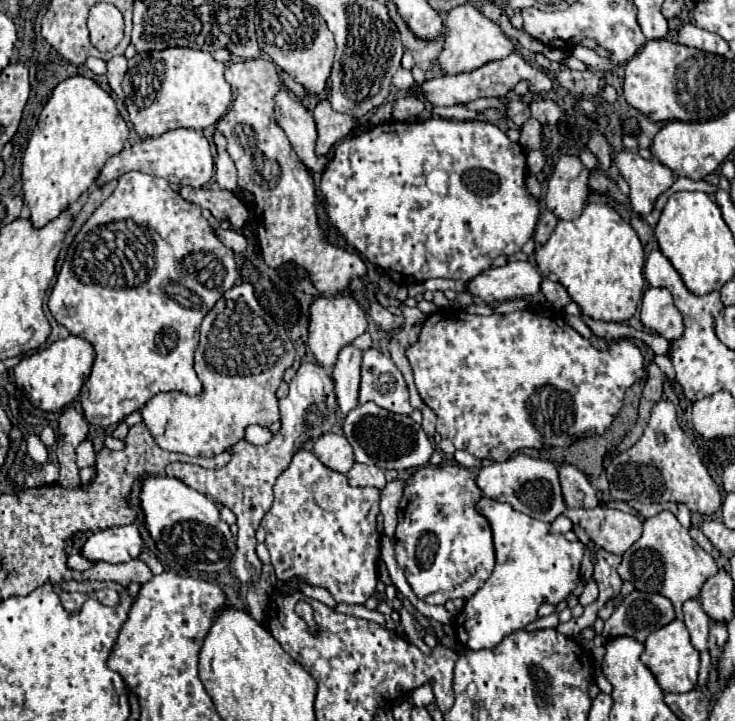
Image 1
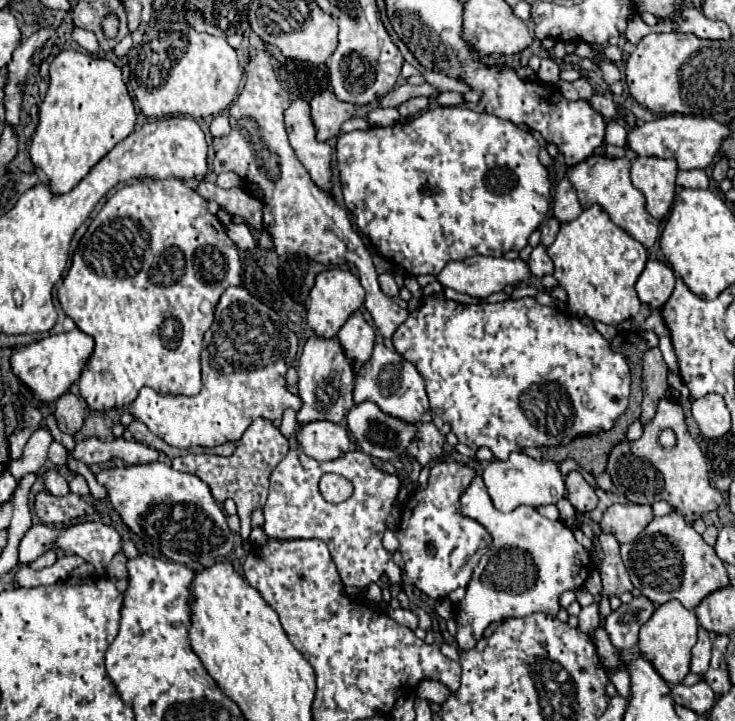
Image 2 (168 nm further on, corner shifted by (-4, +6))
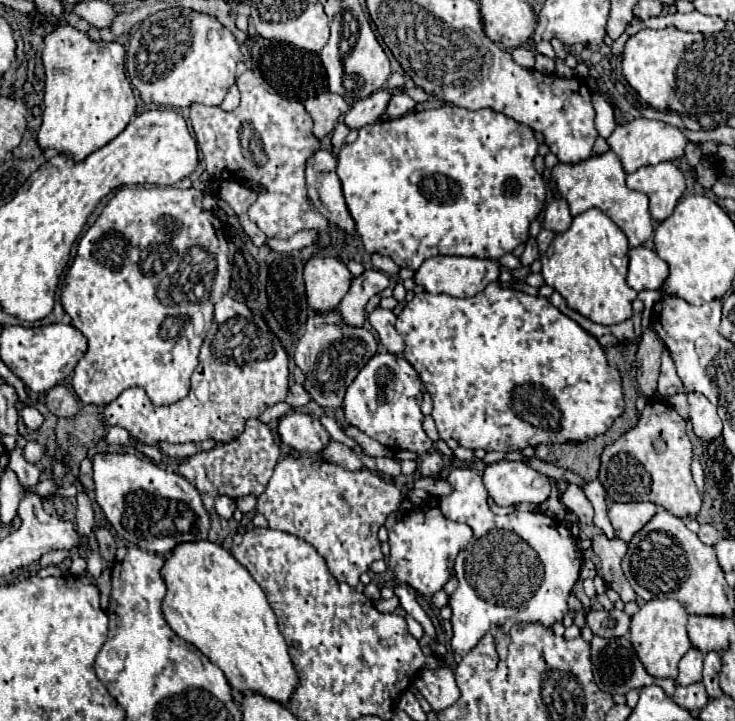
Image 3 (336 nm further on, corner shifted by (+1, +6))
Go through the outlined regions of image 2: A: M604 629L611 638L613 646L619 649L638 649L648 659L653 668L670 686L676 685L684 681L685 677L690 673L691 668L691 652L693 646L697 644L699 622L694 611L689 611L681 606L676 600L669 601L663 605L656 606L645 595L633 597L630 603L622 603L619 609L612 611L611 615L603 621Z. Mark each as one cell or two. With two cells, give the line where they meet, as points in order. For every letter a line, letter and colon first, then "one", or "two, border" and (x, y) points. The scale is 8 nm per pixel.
A: two, border (656, 606), (652, 615), (638, 632), (637, 648)

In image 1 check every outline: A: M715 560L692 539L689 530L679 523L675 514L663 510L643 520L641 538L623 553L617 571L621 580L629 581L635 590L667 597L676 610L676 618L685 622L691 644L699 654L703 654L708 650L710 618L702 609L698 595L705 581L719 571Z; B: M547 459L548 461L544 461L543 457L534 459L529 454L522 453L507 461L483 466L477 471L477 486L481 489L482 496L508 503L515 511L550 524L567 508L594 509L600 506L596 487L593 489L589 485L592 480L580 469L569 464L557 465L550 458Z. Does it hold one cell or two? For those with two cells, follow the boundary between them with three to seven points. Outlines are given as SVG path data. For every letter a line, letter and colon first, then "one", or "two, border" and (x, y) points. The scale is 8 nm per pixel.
A: two, border (697, 598), (690, 598), (681, 606), (682, 619)
B: two, border (558, 465), (557, 476), (561, 487), (561, 494), (564, 504), (568, 507)

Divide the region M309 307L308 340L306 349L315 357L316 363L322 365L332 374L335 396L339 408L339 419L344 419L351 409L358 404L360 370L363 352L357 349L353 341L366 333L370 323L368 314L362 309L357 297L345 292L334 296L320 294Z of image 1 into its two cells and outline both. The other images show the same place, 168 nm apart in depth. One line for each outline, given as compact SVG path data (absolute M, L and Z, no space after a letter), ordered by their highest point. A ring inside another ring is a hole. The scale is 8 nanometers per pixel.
M345 292L334 296L320 294L309 307L308 340L306 349L310 350L315 357L316 363L322 365L328 372L337 362L337 357L345 345L353 344L359 335L366 333L370 323L368 314L362 309L357 297Z
M345 345L337 357L336 364L332 367L335 396L339 408L339 419L344 419L351 409L358 404L360 370L363 352L355 345Z

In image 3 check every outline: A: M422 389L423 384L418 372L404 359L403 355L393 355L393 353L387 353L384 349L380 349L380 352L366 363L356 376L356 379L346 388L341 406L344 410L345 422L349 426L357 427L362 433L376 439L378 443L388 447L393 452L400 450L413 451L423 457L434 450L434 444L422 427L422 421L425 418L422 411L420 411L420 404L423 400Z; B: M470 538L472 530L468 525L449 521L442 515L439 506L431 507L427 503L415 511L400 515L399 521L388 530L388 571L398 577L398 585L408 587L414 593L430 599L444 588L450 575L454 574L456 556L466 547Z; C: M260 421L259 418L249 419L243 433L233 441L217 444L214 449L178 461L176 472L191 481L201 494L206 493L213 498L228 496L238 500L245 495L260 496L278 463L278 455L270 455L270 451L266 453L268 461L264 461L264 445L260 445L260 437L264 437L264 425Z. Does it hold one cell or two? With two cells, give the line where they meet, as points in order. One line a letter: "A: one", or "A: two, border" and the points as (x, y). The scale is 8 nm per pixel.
A: one
B: one
C: one

